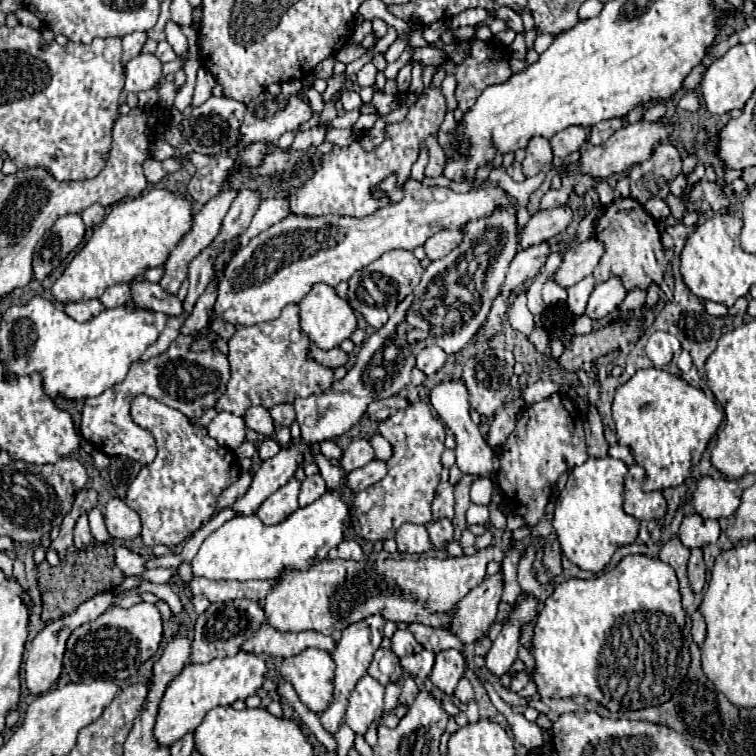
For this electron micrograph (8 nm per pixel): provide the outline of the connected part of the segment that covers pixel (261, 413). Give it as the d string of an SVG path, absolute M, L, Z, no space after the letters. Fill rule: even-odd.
M252 406L248 408L246 416L246 426L258 434L264 434L264 436L272 436L274 432L274 422L272 422L272 416L266 408L260 408L260 406Z

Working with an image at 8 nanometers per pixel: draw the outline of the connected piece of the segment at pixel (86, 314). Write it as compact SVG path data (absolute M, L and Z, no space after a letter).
M86 300L86 302L68 302L64 304L64 312L74 318L76 322L88 322L92 316L100 314L104 310L104 306L100 304L100 300Z

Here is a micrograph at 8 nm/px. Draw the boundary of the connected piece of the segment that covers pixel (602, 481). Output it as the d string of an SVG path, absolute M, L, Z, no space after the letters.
M612 456L590 458L582 466L572 468L566 486L558 496L552 524L564 556L582 570L600 572L620 546L632 544L638 536L640 522L622 510L626 472L628 466Z

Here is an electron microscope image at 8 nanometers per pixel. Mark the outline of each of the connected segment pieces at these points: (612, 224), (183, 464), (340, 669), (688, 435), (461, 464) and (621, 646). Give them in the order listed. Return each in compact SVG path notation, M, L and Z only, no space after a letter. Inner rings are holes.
M616 198L610 206L606 206L596 222L596 240L604 244L604 256L594 270L596 284L606 282L608 278L620 278L626 290L646 290L648 286L664 280L666 266L672 260L672 250L664 250L656 220L638 200Z
M144 394L136 396L132 400L130 414L138 426L146 428L156 438L157 454L154 462L148 466L142 466L142 470L138 472L134 482L128 485L124 501L128 508L138 512L140 520L142 520L144 546L150 546L150 548L156 544L178 546L180 542L188 540L204 522L208 522L212 518L212 514L216 512L218 496L230 484L234 484L234 480L238 480L238 476L240 476L238 462L234 464L234 454L228 448L222 448L214 438L210 438L204 426L192 424L182 412L178 412L150 396L144 396Z
M376 614L376 616L370 616L362 622L356 622L356 624L350 624L346 630L342 630L342 636L340 636L340 642L338 646L334 648L332 652L332 660L336 664L336 678L334 678L334 702L330 704L330 708L326 712L320 714L320 722L324 726L326 732L330 734L336 734L342 720L344 720L344 712L346 712L346 706L348 706L348 696L350 692L354 690L356 682L366 674L370 662L372 662L372 656L374 652L380 648L380 642L382 642L382 632L384 632L384 624L386 620Z
M648 368L638 370L626 384L616 388L612 418L618 442L628 446L636 464L646 470L644 490L652 492L680 486L690 476L724 414L712 398L692 388L686 380L664 370Z
M462 380L442 382L432 388L430 392L430 404L440 414L444 424L454 432L456 436L456 466L462 474L470 476L482 476L482 478L494 478L496 468L500 468L500 462L496 460L496 452L486 444L482 438L478 426L470 420L470 402L468 402L468 390Z
M630 554L602 576L590 580L572 578L558 584L538 612L530 644L530 654L536 660L534 682L538 694L542 698L588 696L604 704L610 712L664 704L686 678L690 664L688 644L682 634L684 618L686 612L680 604L676 572L658 558Z

